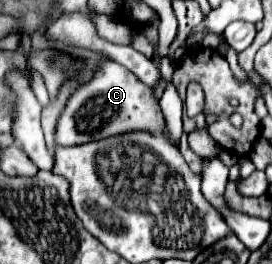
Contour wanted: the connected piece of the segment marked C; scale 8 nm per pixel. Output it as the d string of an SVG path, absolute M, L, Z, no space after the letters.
M103 62L95 68L93 78L67 100L65 110L57 120L55 142L61 146L75 146L89 140L123 134L127 130L161 130L167 136L165 120L159 102L153 98L151 86L137 80L135 74L129 72L125 66L117 62Z

